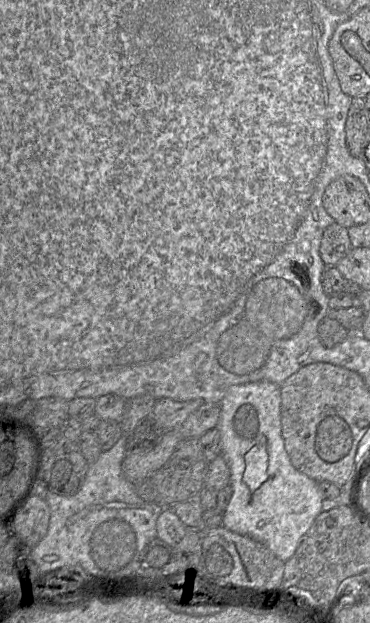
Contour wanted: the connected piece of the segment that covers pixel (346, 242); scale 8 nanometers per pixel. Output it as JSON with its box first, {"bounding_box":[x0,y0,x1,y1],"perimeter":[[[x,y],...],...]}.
{"bounding_box":[320,222,352,265],"perimeter":[[[336,222],[327,227],[320,246],[325,265],[337,265],[352,249],[348,228]]]}

